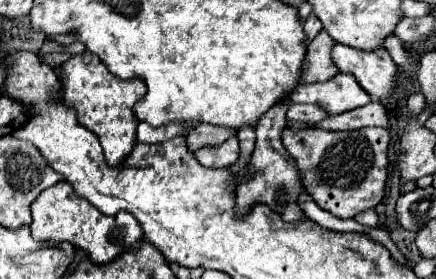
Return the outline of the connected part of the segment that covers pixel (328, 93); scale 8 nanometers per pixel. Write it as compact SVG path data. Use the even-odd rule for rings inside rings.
M338 73L328 83L302 85L292 91L292 103L312 103L332 115L362 107L368 101L370 95L348 73Z

